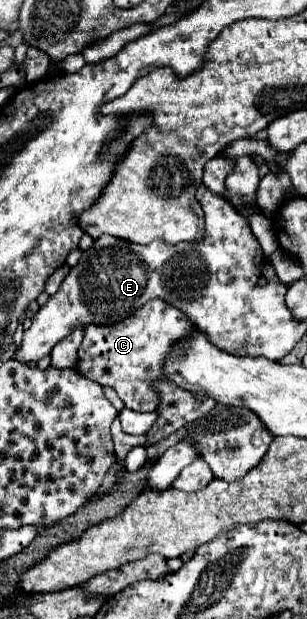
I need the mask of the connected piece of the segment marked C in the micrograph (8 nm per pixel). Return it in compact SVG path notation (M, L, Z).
M151 300L151 304L145 304L139 312L119 324L87 326L85 338L77 352L79 360L75 370L101 386L113 388L129 410L155 412L155 408L159 408L159 392L155 382L167 380L165 358L173 354L173 346L189 334L191 328L195 326L183 312L163 304L163 300Z

